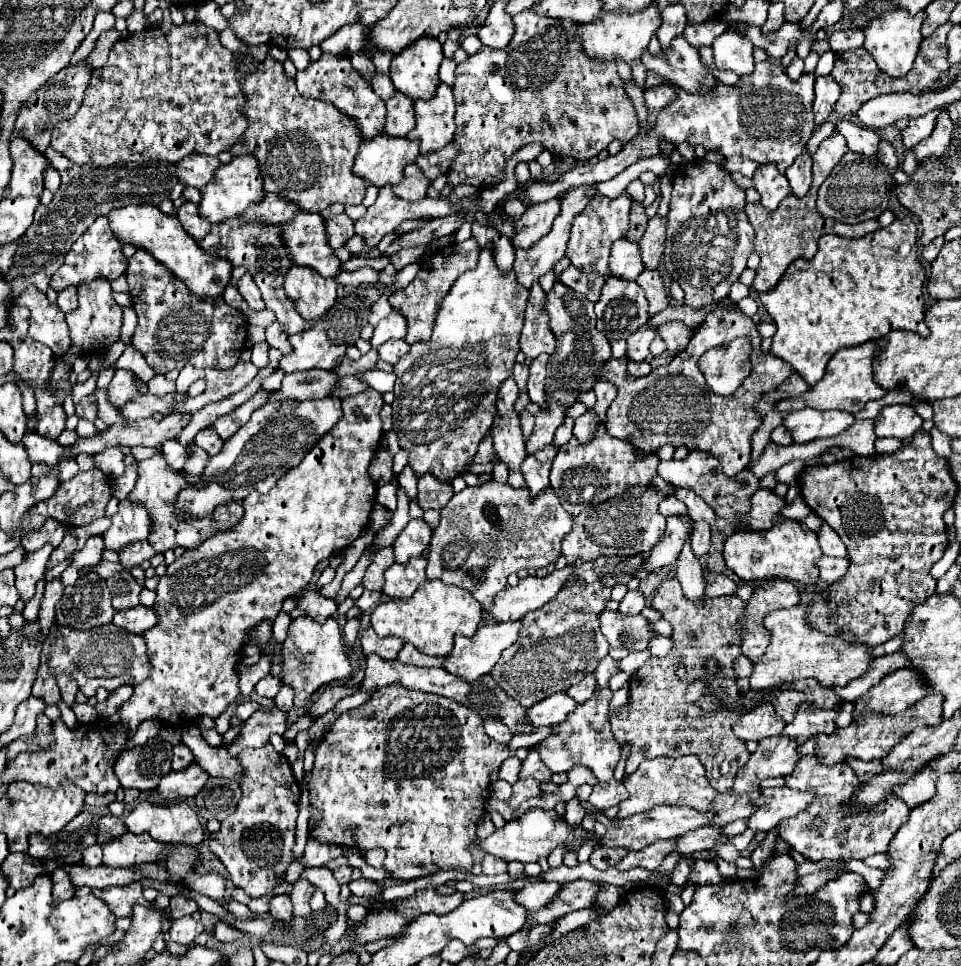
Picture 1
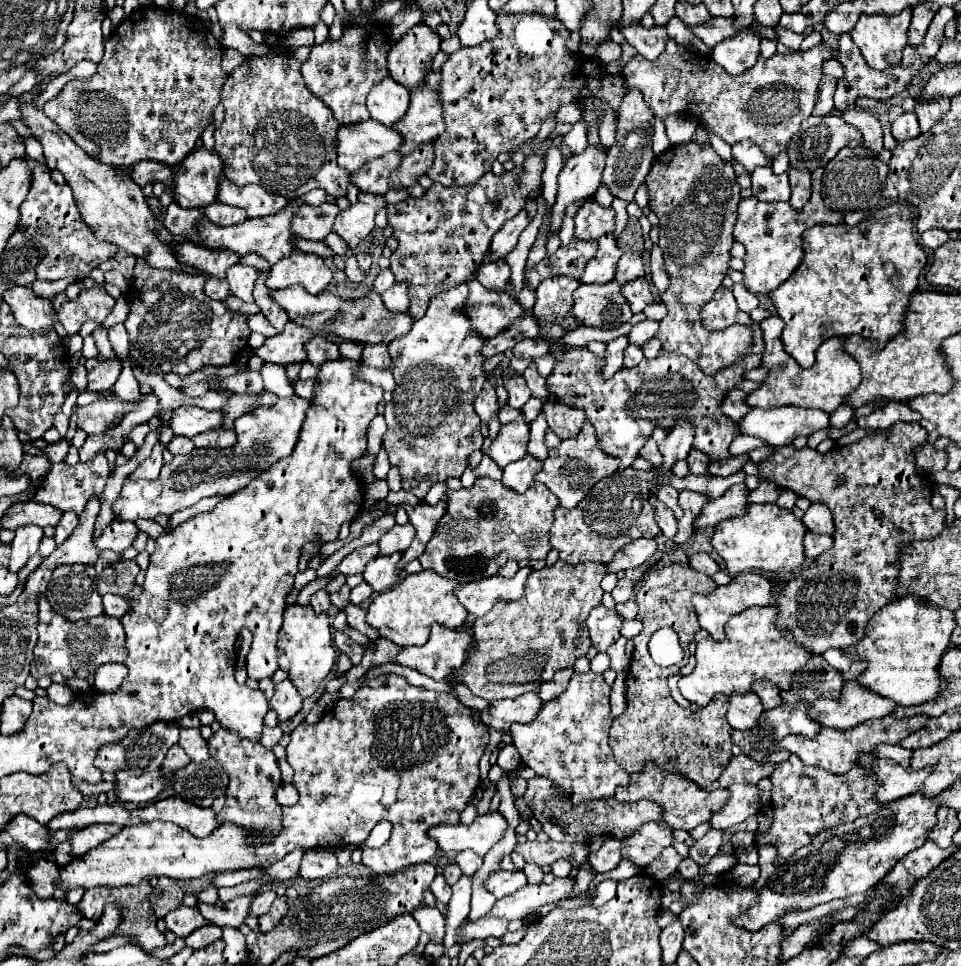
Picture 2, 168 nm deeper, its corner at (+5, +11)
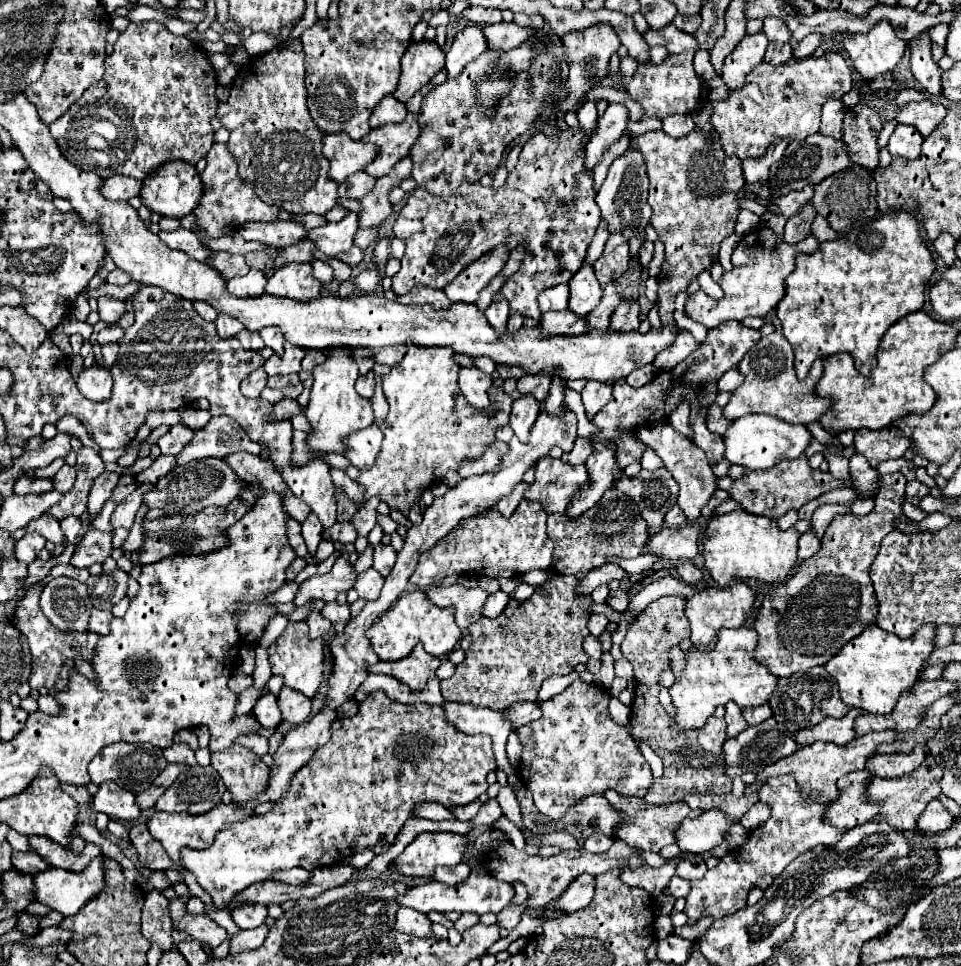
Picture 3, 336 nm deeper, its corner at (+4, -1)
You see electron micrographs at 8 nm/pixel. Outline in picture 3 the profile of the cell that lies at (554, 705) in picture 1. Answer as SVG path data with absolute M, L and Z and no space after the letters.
M447 702L443 704L443 710L445 710L445 720L453 724L455 730L463 734L489 734L493 738L497 768L507 774L509 786L515 786L519 782L519 776L509 764L509 758L505 754L505 742L513 728L511 724L507 724L507 720L503 720L503 712L477 708L471 704L459 704L459 702Z

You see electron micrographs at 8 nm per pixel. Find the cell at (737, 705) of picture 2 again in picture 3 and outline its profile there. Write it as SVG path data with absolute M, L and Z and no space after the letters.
M729 702L727 706L727 714L725 714L725 722L727 722L727 738L733 738L737 734L741 734L749 724L745 722L741 708L735 702Z

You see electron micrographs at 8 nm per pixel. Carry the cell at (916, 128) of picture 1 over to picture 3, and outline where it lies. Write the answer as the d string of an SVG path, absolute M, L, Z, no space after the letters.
M899 124L895 128L895 132L891 134L887 148L893 158L901 156L907 160L915 160L921 156L921 144L923 144L923 136L919 136L919 132L915 132L915 128Z

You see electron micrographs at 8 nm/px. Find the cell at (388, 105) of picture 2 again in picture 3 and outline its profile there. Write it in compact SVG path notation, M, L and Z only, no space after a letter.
M385 96L385 98L377 104L375 112L371 114L369 124L371 124L371 128L377 128L377 126L383 126L383 124L387 124L387 122L401 122L405 116L407 116L405 104L399 102L399 100L395 100L393 96Z

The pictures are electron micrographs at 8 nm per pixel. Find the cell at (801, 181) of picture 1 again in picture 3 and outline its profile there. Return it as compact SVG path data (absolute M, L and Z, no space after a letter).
M811 204L803 206L803 210L799 214L791 216L787 220L783 240L787 244L797 244L797 242L805 240L811 234L811 222L813 222L813 218L815 218L815 208Z

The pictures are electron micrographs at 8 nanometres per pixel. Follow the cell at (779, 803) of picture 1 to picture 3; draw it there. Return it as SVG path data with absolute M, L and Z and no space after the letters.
M715 810L703 812L697 818L687 818L679 826L679 830L675 830L677 846L681 848L681 852L707 852L723 842L723 832L731 824L733 822L727 820L727 816Z

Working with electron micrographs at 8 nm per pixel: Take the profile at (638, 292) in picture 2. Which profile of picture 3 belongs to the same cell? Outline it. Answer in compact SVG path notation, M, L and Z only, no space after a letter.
M621 302L609 320L609 332L635 332L639 330L639 304L633 302Z

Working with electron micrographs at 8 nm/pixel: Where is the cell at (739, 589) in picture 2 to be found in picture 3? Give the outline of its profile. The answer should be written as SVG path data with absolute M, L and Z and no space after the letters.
M743 582L725 586L725 588L705 588L703 592L697 592L691 598L685 598L685 616L689 618L689 626L691 626L689 640L699 650L711 648L721 628L741 628L743 626L743 620L753 612L753 602L755 602L753 590Z

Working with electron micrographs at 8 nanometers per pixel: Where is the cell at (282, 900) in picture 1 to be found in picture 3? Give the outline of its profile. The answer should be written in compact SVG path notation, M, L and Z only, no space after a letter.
M243 904L243 906L239 906L239 908L235 908L231 912L231 918L243 930L257 928L257 926L261 926L265 922L267 908L263 904Z

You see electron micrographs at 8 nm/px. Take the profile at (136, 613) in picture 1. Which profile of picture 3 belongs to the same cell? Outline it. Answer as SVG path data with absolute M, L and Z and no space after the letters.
M93 608L91 610L91 618L89 618L89 628L87 632L95 632L99 636L105 636L109 632L109 622L111 622L113 614L111 612L103 612L103 610L97 610Z

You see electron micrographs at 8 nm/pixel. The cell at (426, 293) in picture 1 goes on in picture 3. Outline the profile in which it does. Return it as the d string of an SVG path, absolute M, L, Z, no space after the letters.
M565 128L555 136L545 136L541 132L531 136L523 146L517 166L509 172L507 182L497 190L481 186L479 182L463 182L457 192L443 200L429 194L425 188L415 188L393 226L395 236L405 242L401 270L393 276L393 292L407 294L413 286L431 286L443 290L459 274L459 270L489 254L497 246L505 246L509 252L517 246L525 246L525 256L519 270L504 283L500 291L509 302L509 316L521 314L523 318L539 320L537 294L555 284L571 280L571 276L581 268L587 246L601 222L599 206L595 204L597 192L593 188L593 172L585 172L583 166L587 140L589 134L585 134L581 128Z

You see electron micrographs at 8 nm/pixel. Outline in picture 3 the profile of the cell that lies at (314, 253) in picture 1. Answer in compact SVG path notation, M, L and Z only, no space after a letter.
M177 228L177 230L173 230L173 232L163 232L163 230L161 230L161 232L159 232L159 238L161 238L169 248L181 250L181 252L193 256L195 260L205 262L205 260L211 256L211 250L203 248L201 242L199 242L199 238L197 238L195 232L191 232L191 230L185 230L185 228Z

